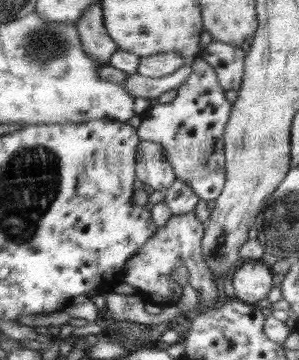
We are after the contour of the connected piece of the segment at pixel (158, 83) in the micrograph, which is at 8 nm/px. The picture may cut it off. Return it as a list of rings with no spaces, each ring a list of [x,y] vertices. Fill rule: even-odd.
[[[185,64],[182,68],[178,68],[176,72],[152,78],[139,75],[137,72],[128,75],[124,79],[124,83],[120,84],[126,92],[132,92],[133,96],[138,96],[144,99],[156,99],[168,92],[168,90],[177,89],[180,85],[186,83],[188,76],[192,73],[190,65]]]

